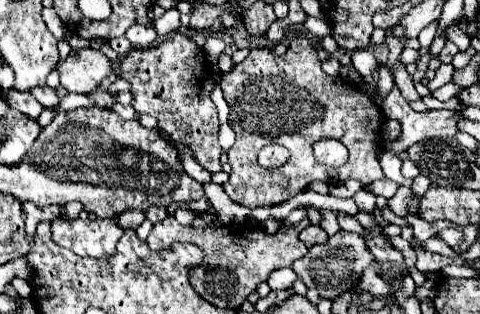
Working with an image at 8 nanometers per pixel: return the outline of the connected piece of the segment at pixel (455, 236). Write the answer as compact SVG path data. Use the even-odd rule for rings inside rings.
M446 228L446 230L440 230L436 236L438 236L440 240L444 240L448 246L450 246L450 242L452 242L452 248L454 248L454 246L458 246L458 244L464 240L464 234L462 234L460 230L456 230L456 228Z

